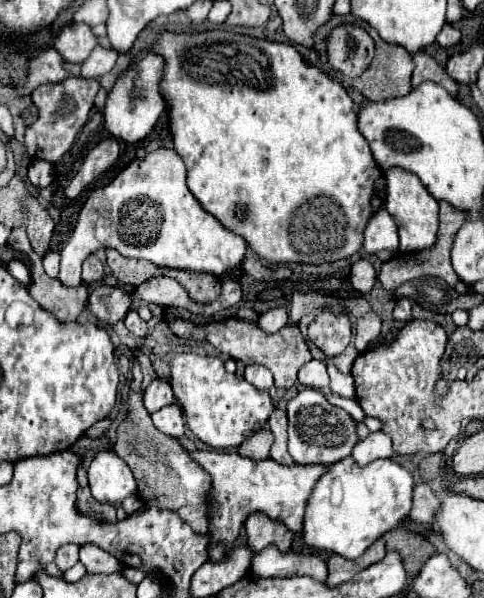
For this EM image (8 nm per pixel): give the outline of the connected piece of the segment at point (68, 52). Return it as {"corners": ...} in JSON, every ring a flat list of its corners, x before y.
{"corners":[[71,22,61,28,53,46,67,62,83,64,91,54,91,50,97,46,97,38,93,36,87,24]]}

